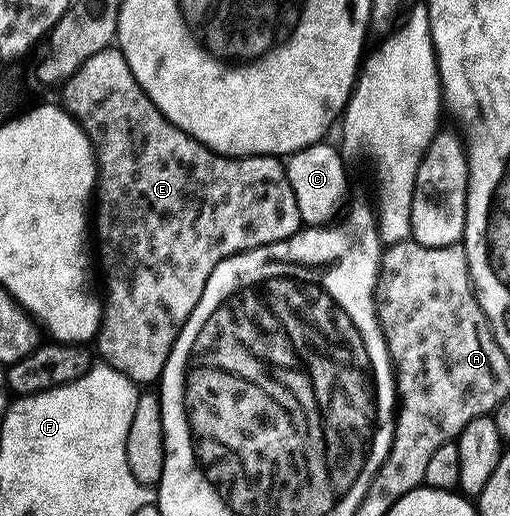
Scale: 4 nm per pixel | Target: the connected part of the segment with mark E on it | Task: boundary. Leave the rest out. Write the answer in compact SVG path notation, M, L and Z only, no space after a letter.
M110 47L91 55L87 63L83 63L64 82L65 112L77 121L77 124L89 137L97 159L97 187L95 190L95 241L101 244L101 253L105 258L101 261L101 269L105 272L105 293L103 292L103 318L101 332L95 339L96 352L101 352L100 360L115 371L122 373L138 386L144 387L148 381L156 382L161 376L163 367L171 355L171 347L179 335L179 331L187 323L191 311L195 311L195 303L203 295L203 287L207 287L207 279L211 271L225 257L233 257L236 253L245 253L249 249L257 249L261 245L270 245L276 241L286 241L289 236L302 228L299 207L295 203L295 191L291 191L291 183L285 174L284 164L273 155L254 155L251 157L227 157L213 152L205 145L200 145L195 138L187 135L179 127L175 127L157 109L157 104L143 91L143 87L135 79L127 59L120 48Z

